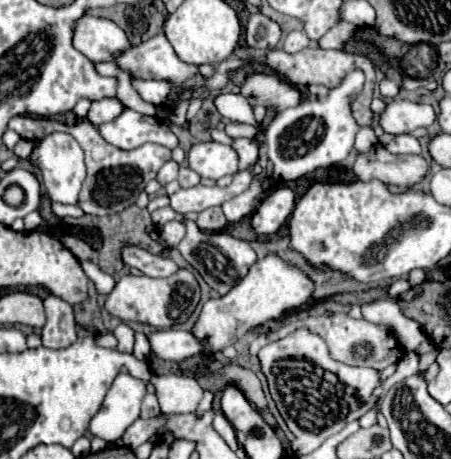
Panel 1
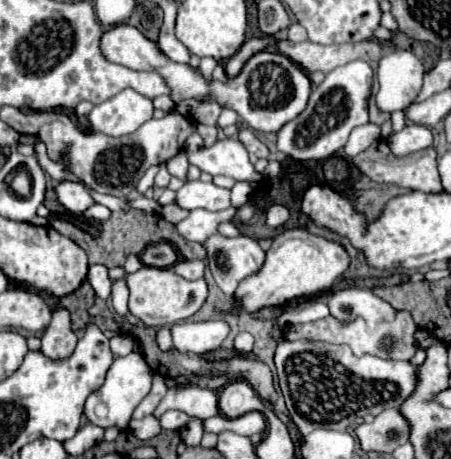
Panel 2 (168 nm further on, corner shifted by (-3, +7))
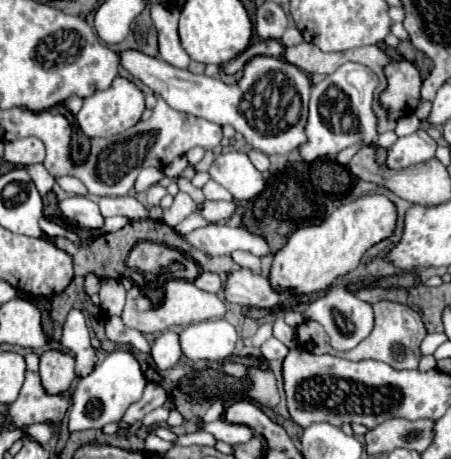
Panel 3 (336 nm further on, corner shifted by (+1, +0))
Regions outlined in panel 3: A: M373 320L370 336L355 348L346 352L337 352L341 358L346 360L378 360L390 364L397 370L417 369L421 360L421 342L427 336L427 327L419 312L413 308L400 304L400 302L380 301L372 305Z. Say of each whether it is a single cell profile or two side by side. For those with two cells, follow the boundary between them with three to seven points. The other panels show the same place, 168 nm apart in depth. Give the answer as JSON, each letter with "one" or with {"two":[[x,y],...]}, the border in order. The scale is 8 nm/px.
{"A":"one"}

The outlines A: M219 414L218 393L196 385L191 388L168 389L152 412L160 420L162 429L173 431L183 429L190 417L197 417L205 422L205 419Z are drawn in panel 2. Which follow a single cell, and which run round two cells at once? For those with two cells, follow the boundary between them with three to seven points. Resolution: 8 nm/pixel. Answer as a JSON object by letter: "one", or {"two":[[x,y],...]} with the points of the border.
{"A":{"two":[[190,416],[182,411],[170,409],[160,419]]}}

